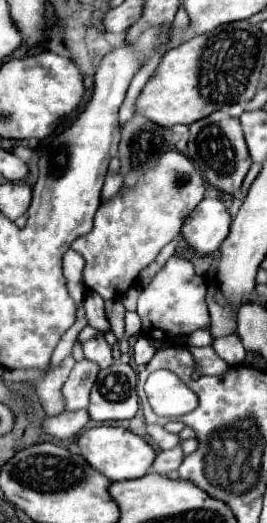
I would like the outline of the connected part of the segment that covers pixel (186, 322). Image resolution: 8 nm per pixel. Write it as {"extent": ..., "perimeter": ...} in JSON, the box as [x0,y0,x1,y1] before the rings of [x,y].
{"extent":[138,257,210,339],"perimeter":[[[172,257],[166,261],[166,265],[160,269],[160,273],[156,273],[156,277],[144,287],[144,291],[138,297],[138,315],[142,319],[142,333],[148,335],[150,339],[168,339],[168,337],[176,337],[176,335],[190,335],[196,329],[208,329],[210,327],[210,315],[208,315],[208,307],[206,307],[206,283],[202,283],[200,277],[200,285],[190,285],[194,279],[194,267],[190,261],[180,259],[180,257]]]}

